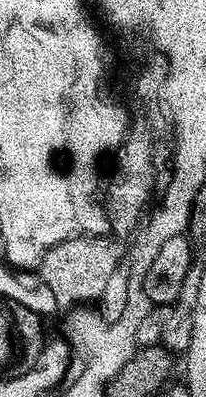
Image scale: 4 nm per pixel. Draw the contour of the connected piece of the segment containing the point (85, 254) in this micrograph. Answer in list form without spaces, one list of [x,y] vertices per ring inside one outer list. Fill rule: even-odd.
[[[106,235],[102,237],[78,236],[63,240],[62,243],[56,244],[44,253],[38,266],[38,274],[52,291],[56,301],[60,300],[60,285],[64,285],[64,289],[72,285],[72,289],[76,289],[76,293],[68,297],[68,303],[72,308],[95,302],[101,298],[106,289],[106,282],[121,258],[122,254],[119,253],[115,243],[118,244]]]

